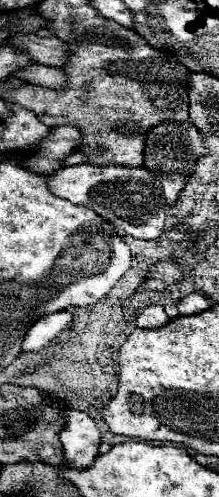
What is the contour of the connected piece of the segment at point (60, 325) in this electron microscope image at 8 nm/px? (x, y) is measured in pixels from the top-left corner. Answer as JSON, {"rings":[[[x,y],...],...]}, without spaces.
{"rings":[[[59,310],[53,314],[45,314],[41,316],[25,334],[23,342],[21,342],[21,352],[39,352],[45,346],[51,344],[51,340],[63,332],[65,328],[69,328],[69,324],[73,322],[73,314],[69,310]]]}

